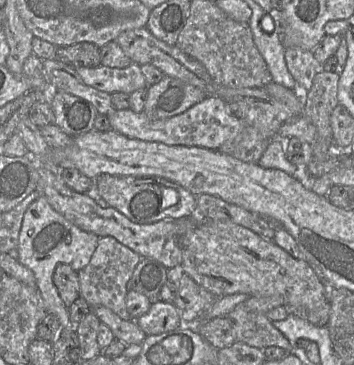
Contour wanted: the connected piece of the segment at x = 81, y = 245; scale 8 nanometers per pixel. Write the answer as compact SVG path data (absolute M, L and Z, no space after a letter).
M43 195L30 204L23 217L16 249L17 260L34 273L36 286L41 293L46 312L55 315L62 328L74 329L76 333L77 324L69 317L68 308L54 285L53 274L59 264L69 265L76 272L86 267L97 247L98 240L97 235L81 230L56 212Z

